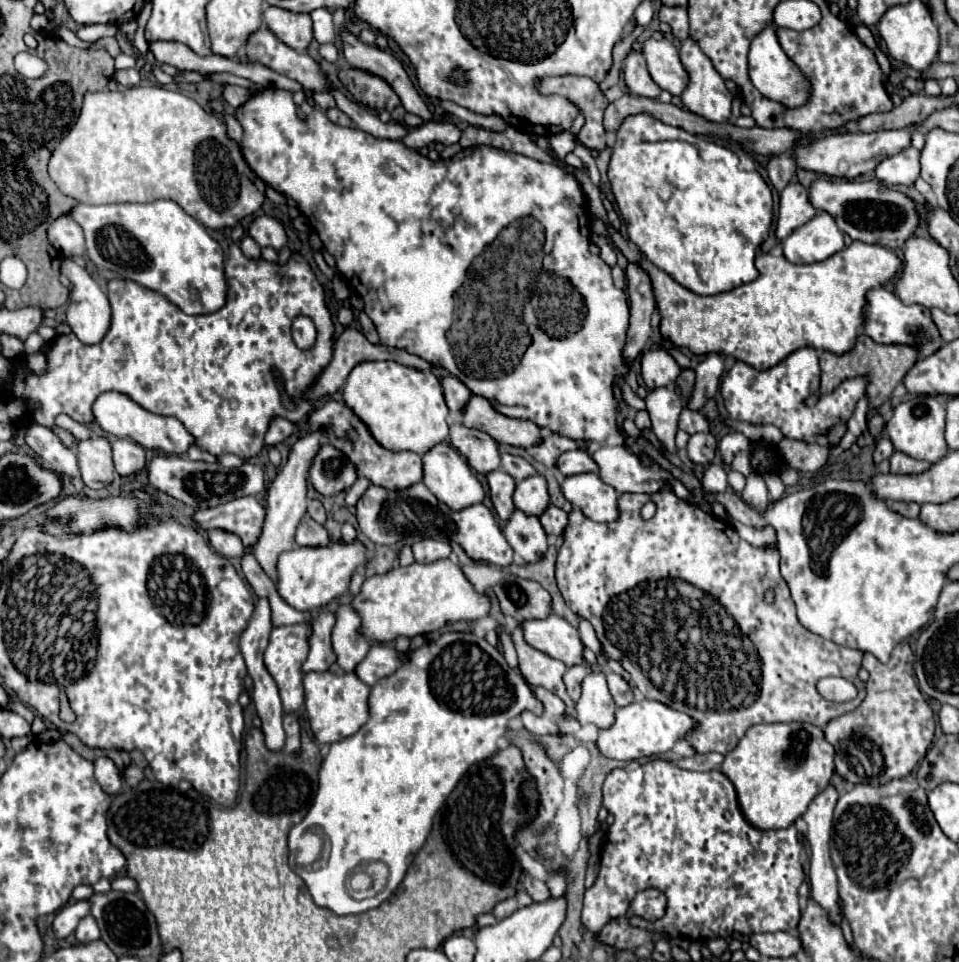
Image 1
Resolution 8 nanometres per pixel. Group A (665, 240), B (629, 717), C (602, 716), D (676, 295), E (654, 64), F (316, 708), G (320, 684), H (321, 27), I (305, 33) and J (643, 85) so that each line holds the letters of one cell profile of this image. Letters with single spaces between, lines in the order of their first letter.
A
B
C
D
E
F G
H
I
J

